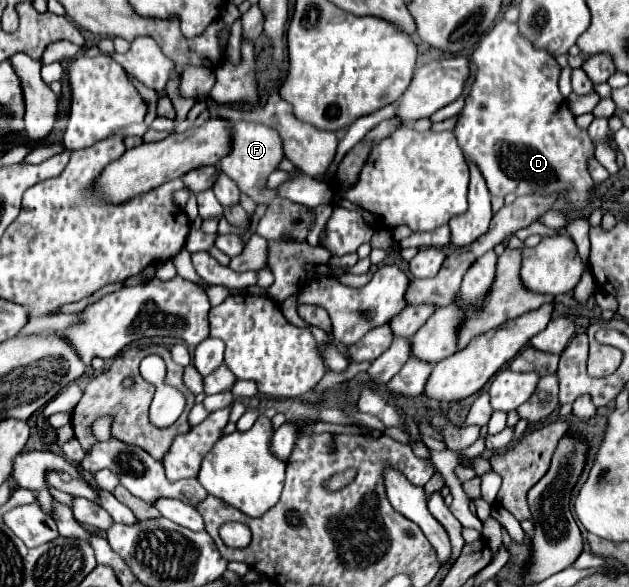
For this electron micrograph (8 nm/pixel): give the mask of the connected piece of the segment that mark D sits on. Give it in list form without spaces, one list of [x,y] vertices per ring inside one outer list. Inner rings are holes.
[[[500,18],[494,28],[490,28],[478,48],[472,54],[476,64],[476,78],[470,94],[466,96],[464,108],[456,116],[454,134],[468,162],[476,164],[486,180],[488,192],[492,196],[504,198],[508,192],[516,196],[526,194],[550,194],[552,190],[562,192],[570,202],[570,212],[580,214],[590,198],[588,190],[594,186],[586,160],[594,154],[592,140],[586,130],[580,130],[574,122],[566,98],[558,90],[558,62],[548,50],[536,48],[518,30],[518,22],[508,22]]]

